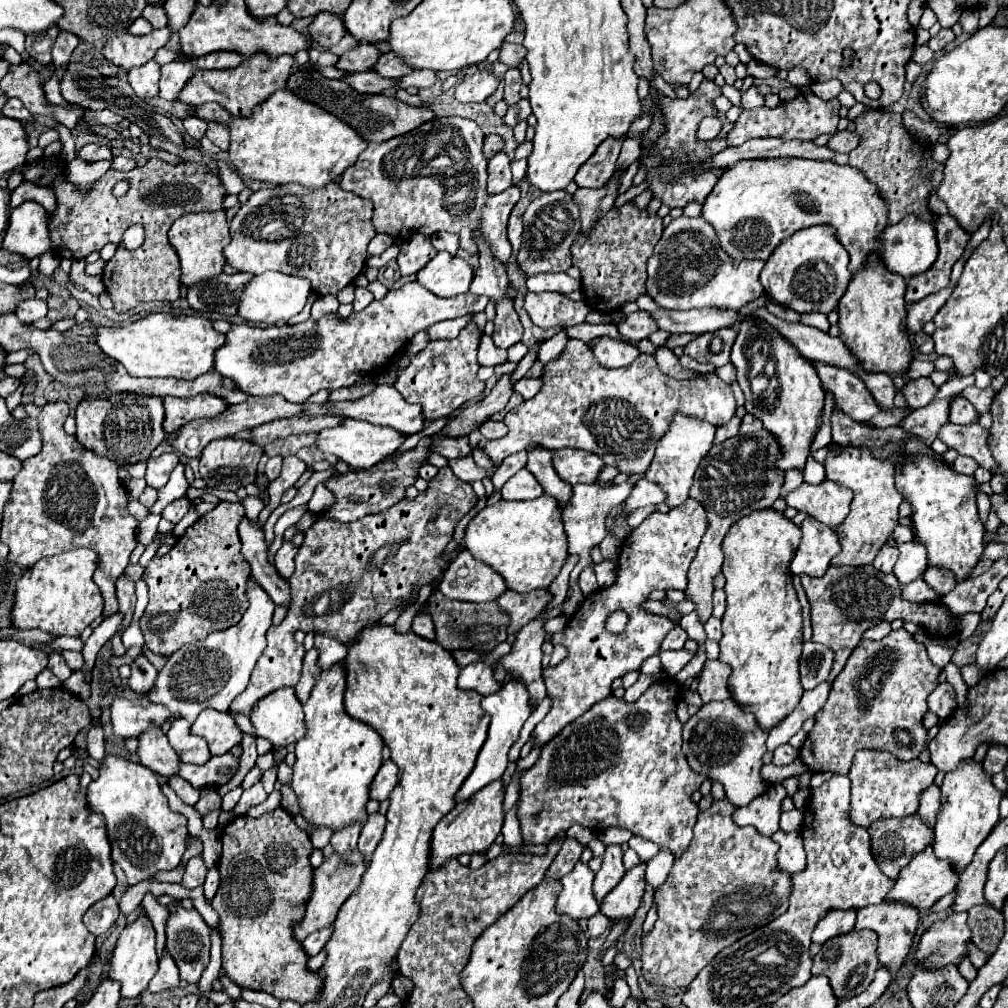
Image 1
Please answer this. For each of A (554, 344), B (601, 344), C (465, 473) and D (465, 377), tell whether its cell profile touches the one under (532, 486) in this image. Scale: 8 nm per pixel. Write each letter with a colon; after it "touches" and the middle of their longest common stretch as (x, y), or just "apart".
A: apart
B: apart
C: apart
D: apart

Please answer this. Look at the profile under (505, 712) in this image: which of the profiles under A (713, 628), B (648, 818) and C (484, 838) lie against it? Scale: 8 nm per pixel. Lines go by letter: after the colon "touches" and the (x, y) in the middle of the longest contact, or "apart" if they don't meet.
A: apart
B: apart
C: touches (478, 790)

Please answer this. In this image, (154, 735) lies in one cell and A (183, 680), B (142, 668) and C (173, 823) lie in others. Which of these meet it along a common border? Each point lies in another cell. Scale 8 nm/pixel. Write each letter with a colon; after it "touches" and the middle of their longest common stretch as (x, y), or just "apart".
A: apart
B: apart
C: touches (148, 767)

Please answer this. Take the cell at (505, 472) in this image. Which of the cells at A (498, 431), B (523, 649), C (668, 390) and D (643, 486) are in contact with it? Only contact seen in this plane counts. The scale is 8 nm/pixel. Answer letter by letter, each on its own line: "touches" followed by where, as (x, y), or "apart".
A: apart
B: apart
C: touches (512, 454)
D: apart

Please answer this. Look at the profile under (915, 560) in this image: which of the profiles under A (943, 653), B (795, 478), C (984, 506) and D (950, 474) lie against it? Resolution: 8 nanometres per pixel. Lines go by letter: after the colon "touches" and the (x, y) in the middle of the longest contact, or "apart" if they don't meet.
A: apart
B: apart
C: apart
D: touches (926, 549)

